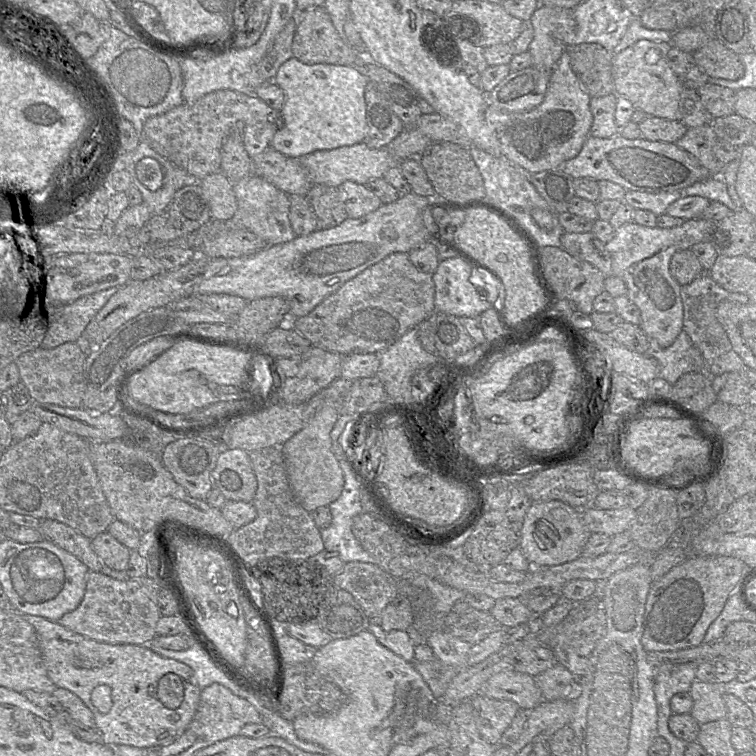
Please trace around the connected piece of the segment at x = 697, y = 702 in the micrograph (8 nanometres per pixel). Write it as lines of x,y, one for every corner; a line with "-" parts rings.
694,681
689,692
693,699
690,714
700,725
727,717
720,684

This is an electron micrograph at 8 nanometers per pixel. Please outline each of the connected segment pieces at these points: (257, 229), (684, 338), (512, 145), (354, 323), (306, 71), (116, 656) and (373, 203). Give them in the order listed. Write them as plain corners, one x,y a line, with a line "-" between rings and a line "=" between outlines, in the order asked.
255,174
233,183
238,209
231,219
238,227
243,227
262,238
267,245
286,243
296,237
292,229
289,212
290,197
273,184
=
683,330
674,343
666,348
661,347
655,339
649,338
649,348
646,354
658,361
659,377
674,385
682,374
694,371
694,365
690,359
692,345
692,341
=
565,52
551,71
544,100
539,106
528,112
506,112
487,104
485,119
488,124
494,127
497,133
501,144
502,157
524,173
532,175
545,170
561,169
567,160
576,157
580,153
586,138
590,136
593,122
593,115
589,105
590,98
573,72
569,55
=
408,253
390,254
347,281
306,316
289,320
289,324
308,339
313,347
341,355
351,353
380,354
407,331
428,319
435,312
435,285
432,275
420,272
409,260
=
295,57
288,59
280,66
274,78
274,83
285,92
286,99
281,110
282,125
276,131
271,147
285,156
299,159
318,150
362,143
369,133
365,102
365,88
368,82
368,77
355,67
325,63
305,64
=
32,615
23,616
35,629
47,675
56,687
71,691
89,709
95,688
103,685
109,689
109,711
101,713
96,706
95,711
91,711
105,745
128,745
143,749
166,746
177,740
192,721
200,701
201,688
188,665
158,655
151,645
102,643
75,633
59,622
=
346,181
339,187
339,190
348,218
361,218
382,205
381,200
366,185

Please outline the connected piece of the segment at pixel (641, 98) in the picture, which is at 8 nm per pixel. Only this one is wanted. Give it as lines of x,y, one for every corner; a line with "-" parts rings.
637,41
627,49
613,55
613,80
615,93
629,100
635,109
649,116
681,121
679,101
684,85
680,77
668,65
667,54
670,48
670,43

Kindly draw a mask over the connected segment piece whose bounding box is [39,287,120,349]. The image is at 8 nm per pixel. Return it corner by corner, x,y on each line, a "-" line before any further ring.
111,287
65,305
56,305
48,317
47,331
39,348
52,349
67,342
81,342
89,322
119,288

